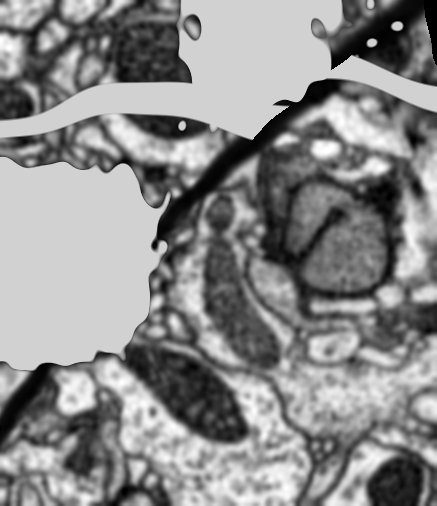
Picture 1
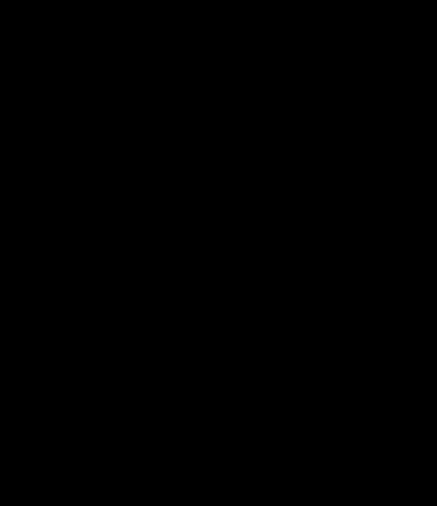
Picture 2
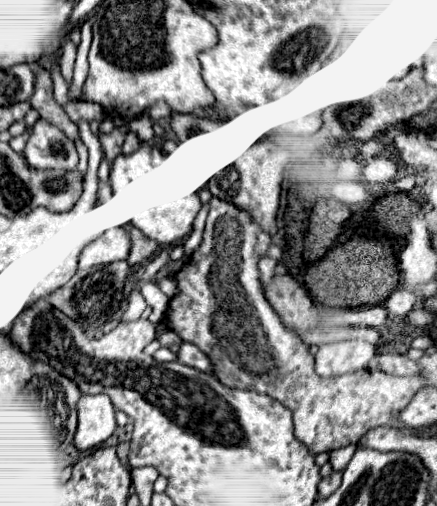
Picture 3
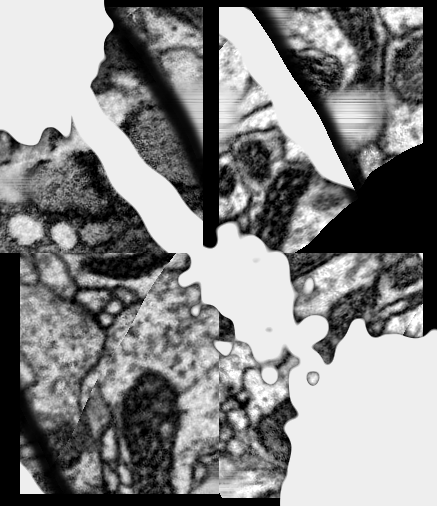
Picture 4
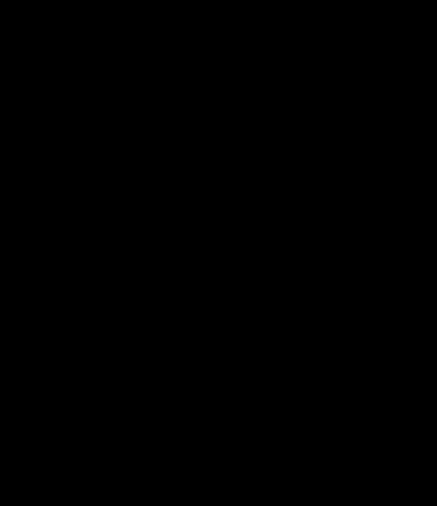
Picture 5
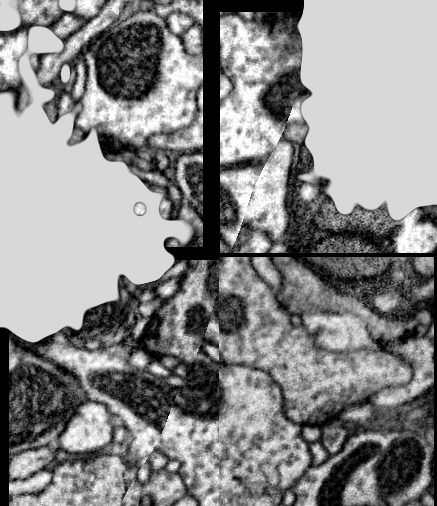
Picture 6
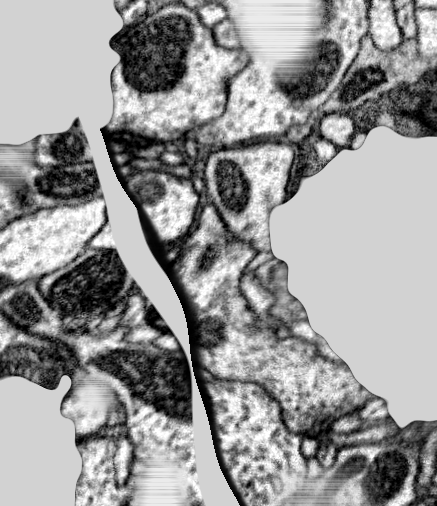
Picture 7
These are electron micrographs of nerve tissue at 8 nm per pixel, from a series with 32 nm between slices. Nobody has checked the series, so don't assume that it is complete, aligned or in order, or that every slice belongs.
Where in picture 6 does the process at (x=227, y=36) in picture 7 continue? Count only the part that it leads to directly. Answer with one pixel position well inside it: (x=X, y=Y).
(x=192, y=40)

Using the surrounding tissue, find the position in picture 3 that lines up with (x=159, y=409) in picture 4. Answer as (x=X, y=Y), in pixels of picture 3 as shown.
(x=197, y=420)

